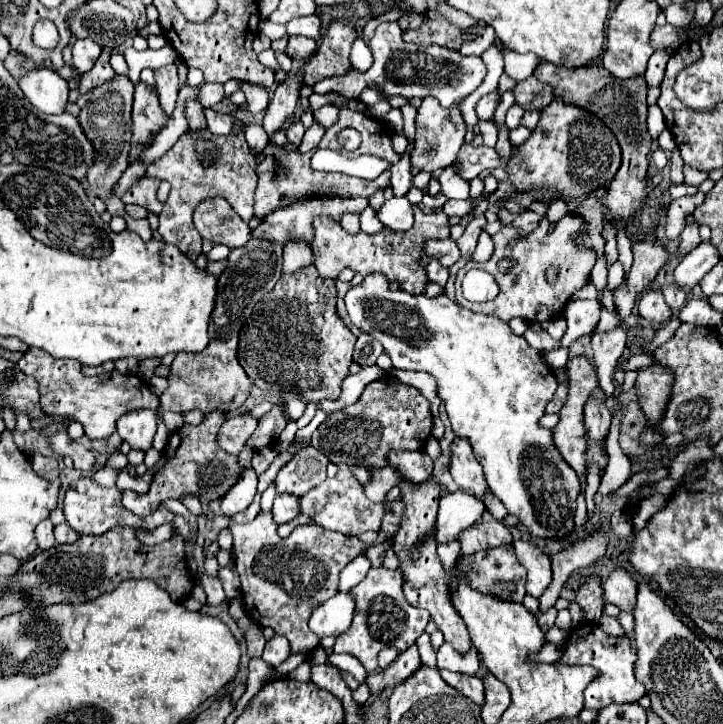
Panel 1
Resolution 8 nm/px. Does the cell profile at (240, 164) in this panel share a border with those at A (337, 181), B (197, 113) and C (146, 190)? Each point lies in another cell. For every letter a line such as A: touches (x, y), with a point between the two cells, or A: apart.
A: touches (256, 188)
B: touches (198, 130)
C: touches (153, 176)

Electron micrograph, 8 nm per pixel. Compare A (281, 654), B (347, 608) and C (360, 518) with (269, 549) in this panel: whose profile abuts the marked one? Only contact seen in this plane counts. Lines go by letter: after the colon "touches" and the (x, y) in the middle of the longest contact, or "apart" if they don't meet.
A: touches (287, 640)
B: touches (311, 615)
C: touches (334, 530)

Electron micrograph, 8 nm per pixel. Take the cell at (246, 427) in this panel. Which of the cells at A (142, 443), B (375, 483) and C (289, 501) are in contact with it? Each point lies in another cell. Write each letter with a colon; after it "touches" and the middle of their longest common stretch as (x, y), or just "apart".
A: apart
B: apart
C: apart

